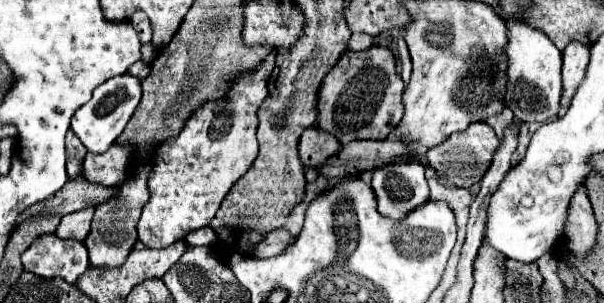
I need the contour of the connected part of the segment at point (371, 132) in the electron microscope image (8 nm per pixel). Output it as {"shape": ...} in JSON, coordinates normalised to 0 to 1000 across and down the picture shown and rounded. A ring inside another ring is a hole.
{"shape":[[[636,152],[566,178],[563,205],[533,264],[526,304],[526,422],[553,442],[566,475],[583,462],[636,462],[669,376],[669,271],[656,244],[652,178]]]}

